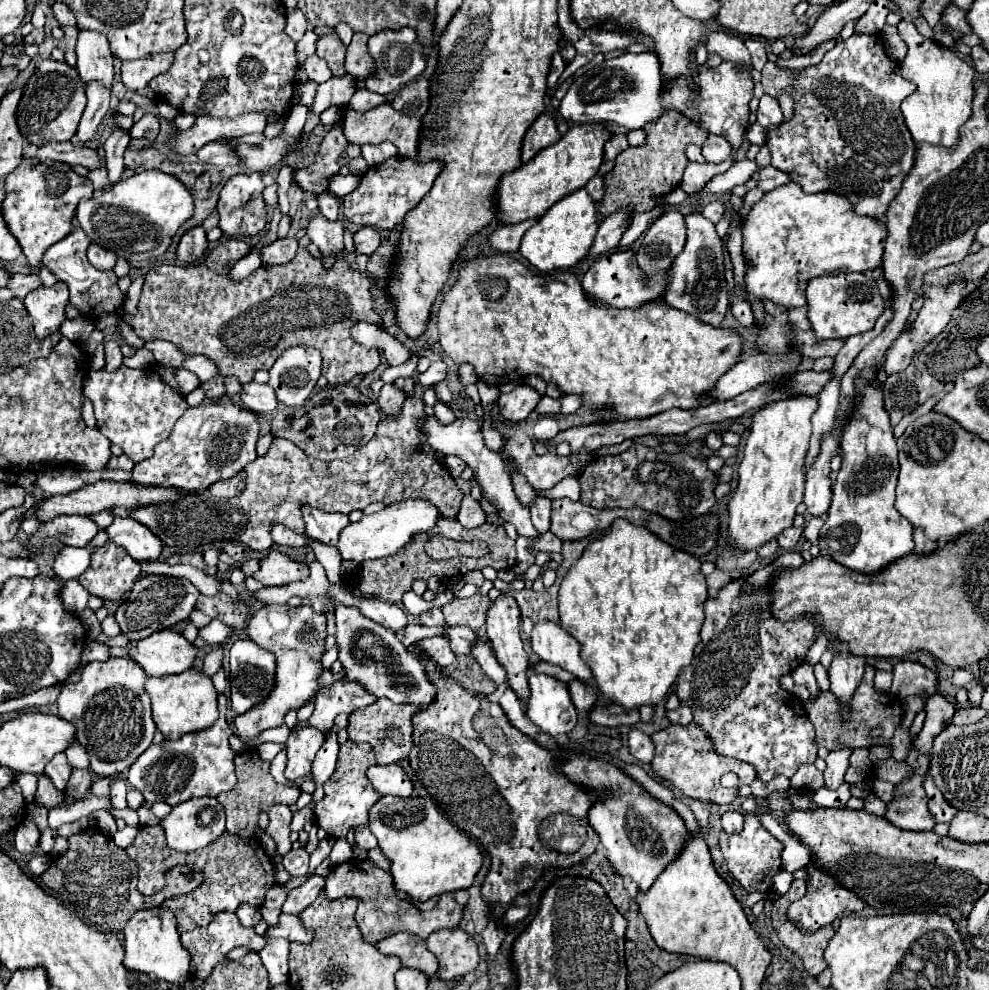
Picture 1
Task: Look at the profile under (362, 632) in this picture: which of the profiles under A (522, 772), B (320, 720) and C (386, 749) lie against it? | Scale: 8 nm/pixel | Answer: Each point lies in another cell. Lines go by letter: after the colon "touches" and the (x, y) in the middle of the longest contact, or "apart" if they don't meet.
A: touches (429, 681)
B: touches (362, 686)
C: touches (397, 703)

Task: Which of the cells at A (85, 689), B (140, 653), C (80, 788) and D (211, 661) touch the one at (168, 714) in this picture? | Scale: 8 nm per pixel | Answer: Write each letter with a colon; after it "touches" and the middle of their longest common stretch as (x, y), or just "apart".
A: touches (150, 704)
B: touches (172, 674)
C: apart
D: touches (204, 673)

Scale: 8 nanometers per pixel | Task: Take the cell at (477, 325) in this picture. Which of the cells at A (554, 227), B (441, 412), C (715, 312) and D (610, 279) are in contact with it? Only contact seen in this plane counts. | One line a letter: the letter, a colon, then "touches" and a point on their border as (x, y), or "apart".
A: touches (556, 269)
B: apart
C: touches (689, 313)
D: touches (611, 306)

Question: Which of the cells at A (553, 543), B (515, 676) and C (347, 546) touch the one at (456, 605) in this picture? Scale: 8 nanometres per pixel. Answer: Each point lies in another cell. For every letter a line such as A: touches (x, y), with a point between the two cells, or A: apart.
A: apart
B: touches (485, 613)
C: apart

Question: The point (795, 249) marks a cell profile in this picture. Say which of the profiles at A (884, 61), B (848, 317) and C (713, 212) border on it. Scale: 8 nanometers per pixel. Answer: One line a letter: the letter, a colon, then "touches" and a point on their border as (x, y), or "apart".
A: touches (840, 196)
B: touches (831, 274)
C: apart

